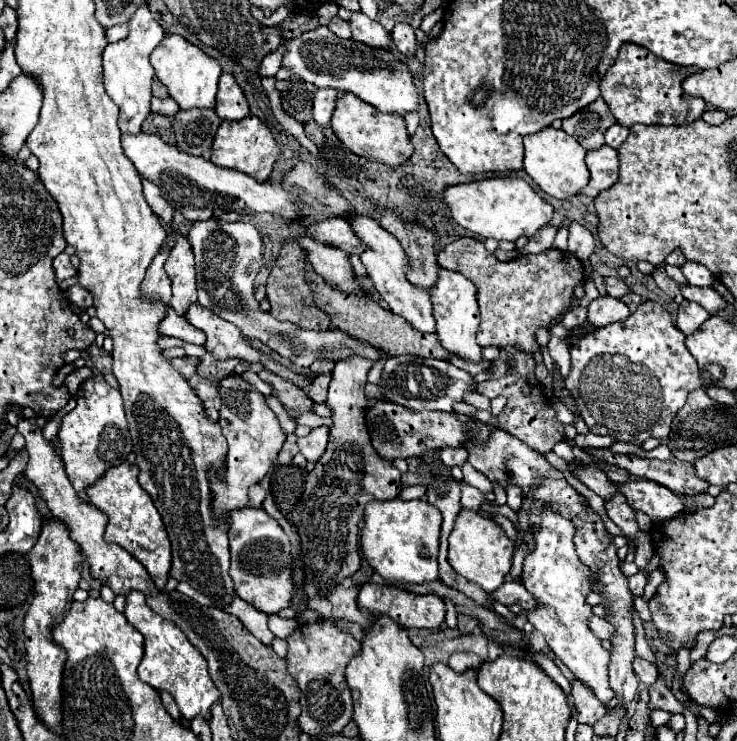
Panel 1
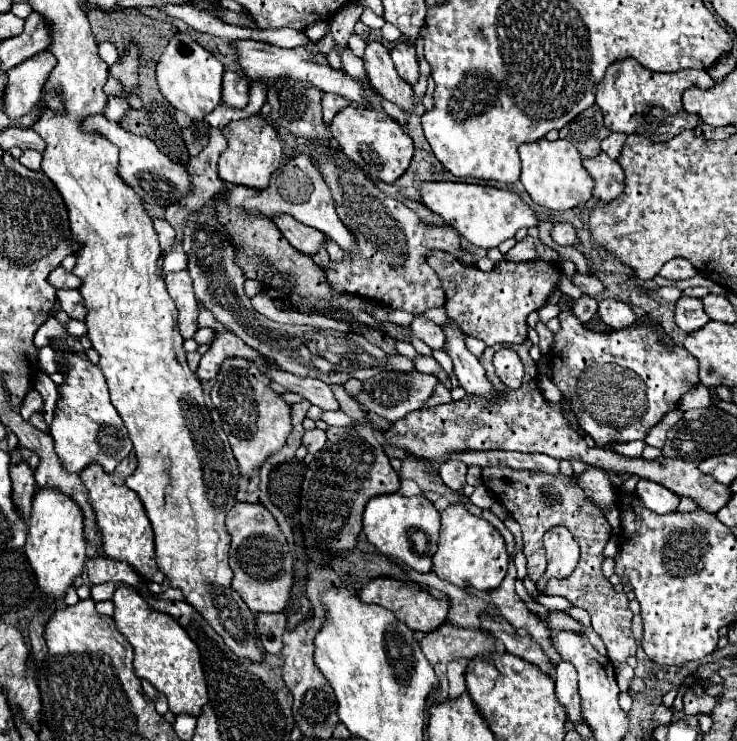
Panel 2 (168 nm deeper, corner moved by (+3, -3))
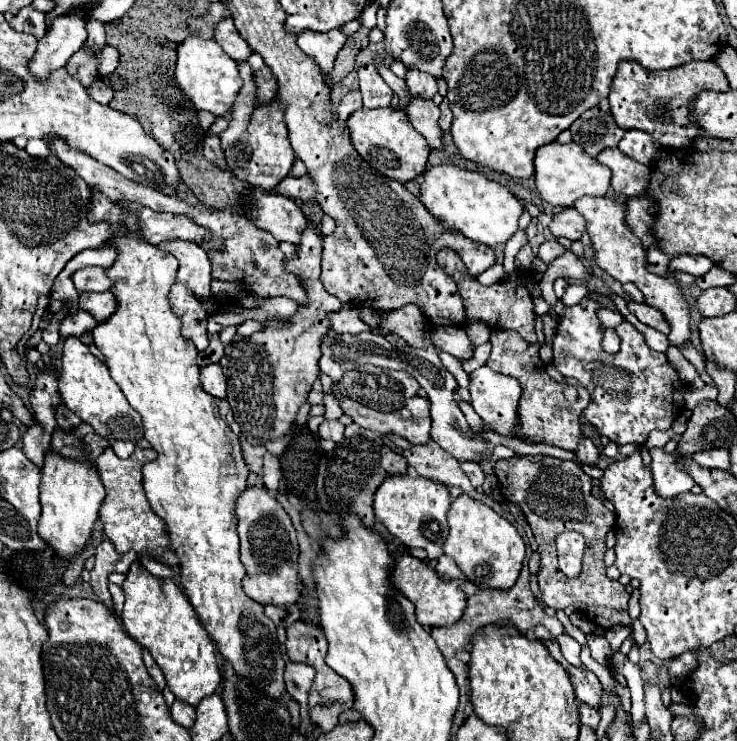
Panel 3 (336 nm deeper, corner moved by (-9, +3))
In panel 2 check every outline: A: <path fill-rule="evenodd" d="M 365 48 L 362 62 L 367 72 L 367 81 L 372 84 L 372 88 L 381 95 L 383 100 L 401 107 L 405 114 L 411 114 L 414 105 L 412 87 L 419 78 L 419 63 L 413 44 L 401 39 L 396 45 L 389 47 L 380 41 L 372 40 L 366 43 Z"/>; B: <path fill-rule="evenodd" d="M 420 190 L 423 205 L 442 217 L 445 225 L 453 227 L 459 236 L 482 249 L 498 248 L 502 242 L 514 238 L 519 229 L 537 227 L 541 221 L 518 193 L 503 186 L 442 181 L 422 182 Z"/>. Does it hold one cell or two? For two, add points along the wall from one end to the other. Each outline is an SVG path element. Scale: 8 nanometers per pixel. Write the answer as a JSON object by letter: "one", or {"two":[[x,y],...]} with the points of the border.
{"A":{"two":[[390,47],[389,54],[396,73],[412,86]]},"B":"one"}

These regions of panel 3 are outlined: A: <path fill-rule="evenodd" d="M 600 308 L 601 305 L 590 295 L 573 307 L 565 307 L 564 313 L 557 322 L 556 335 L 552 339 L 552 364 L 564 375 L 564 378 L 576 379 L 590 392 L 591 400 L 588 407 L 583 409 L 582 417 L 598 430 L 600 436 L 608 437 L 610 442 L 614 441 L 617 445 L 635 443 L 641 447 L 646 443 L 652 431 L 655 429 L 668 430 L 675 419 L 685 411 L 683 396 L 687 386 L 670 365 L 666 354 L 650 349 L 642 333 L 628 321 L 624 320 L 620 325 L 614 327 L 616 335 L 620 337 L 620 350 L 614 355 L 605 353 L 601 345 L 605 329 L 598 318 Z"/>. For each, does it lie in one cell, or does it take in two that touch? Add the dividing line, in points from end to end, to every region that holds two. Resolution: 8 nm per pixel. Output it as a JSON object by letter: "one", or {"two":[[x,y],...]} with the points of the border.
{"A":"one"}

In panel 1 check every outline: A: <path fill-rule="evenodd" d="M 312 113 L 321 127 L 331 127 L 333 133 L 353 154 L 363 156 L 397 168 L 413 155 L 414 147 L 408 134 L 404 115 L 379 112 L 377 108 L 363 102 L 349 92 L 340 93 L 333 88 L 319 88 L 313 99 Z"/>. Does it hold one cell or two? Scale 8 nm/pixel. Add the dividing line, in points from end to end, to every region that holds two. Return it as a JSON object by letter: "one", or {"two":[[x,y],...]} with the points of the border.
{"A":{"two":[[340,93],[332,111],[329,121],[330,126]]}}

